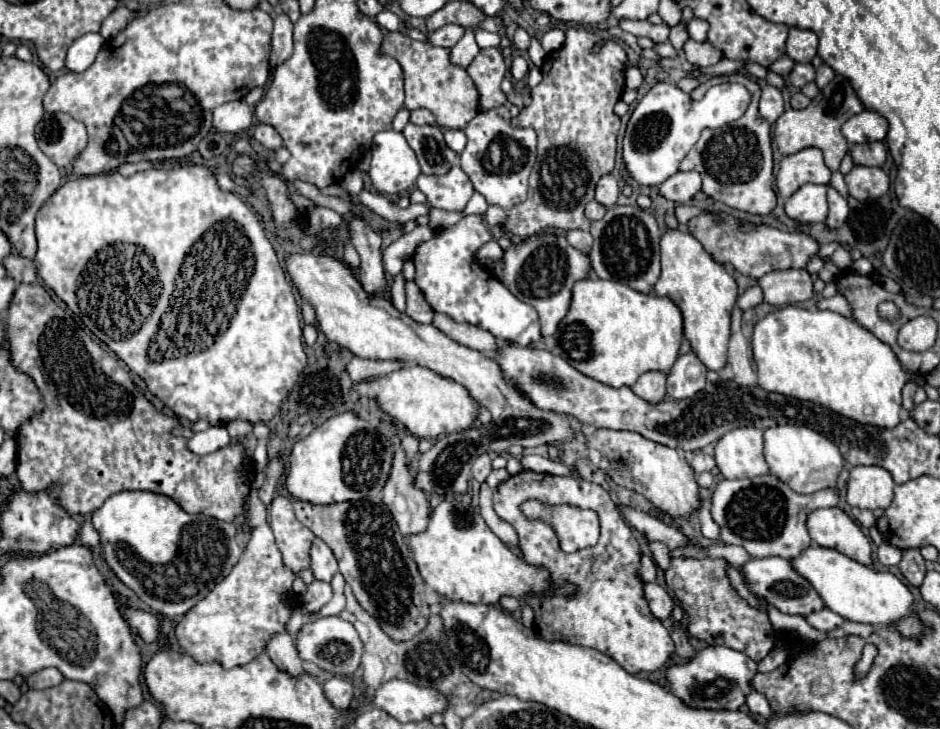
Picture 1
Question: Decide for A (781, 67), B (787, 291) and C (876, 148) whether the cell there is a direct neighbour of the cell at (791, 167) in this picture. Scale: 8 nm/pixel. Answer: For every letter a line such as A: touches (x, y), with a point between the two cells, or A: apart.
A: apart
B: apart
C: apart

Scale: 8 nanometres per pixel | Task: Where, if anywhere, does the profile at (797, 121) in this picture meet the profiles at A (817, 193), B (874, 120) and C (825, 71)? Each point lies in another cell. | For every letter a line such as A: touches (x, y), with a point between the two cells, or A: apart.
A: apart
B: touches (845, 121)
C: touches (829, 82)

